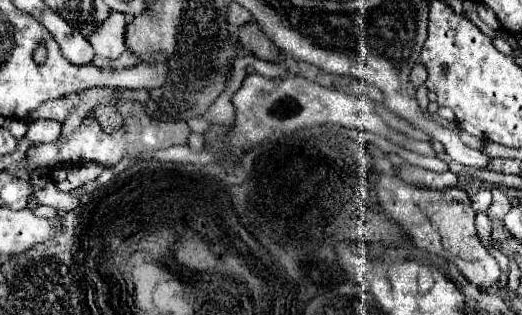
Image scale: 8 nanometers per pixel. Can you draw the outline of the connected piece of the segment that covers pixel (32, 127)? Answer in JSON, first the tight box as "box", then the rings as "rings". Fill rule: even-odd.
{"box":[24,120,62,144],"rings":[[[34,120],[28,124],[28,132],[24,138],[28,138],[30,144],[44,144],[44,142],[52,140],[50,132],[54,132],[54,138],[58,138],[60,128],[62,126],[56,120]]]}

